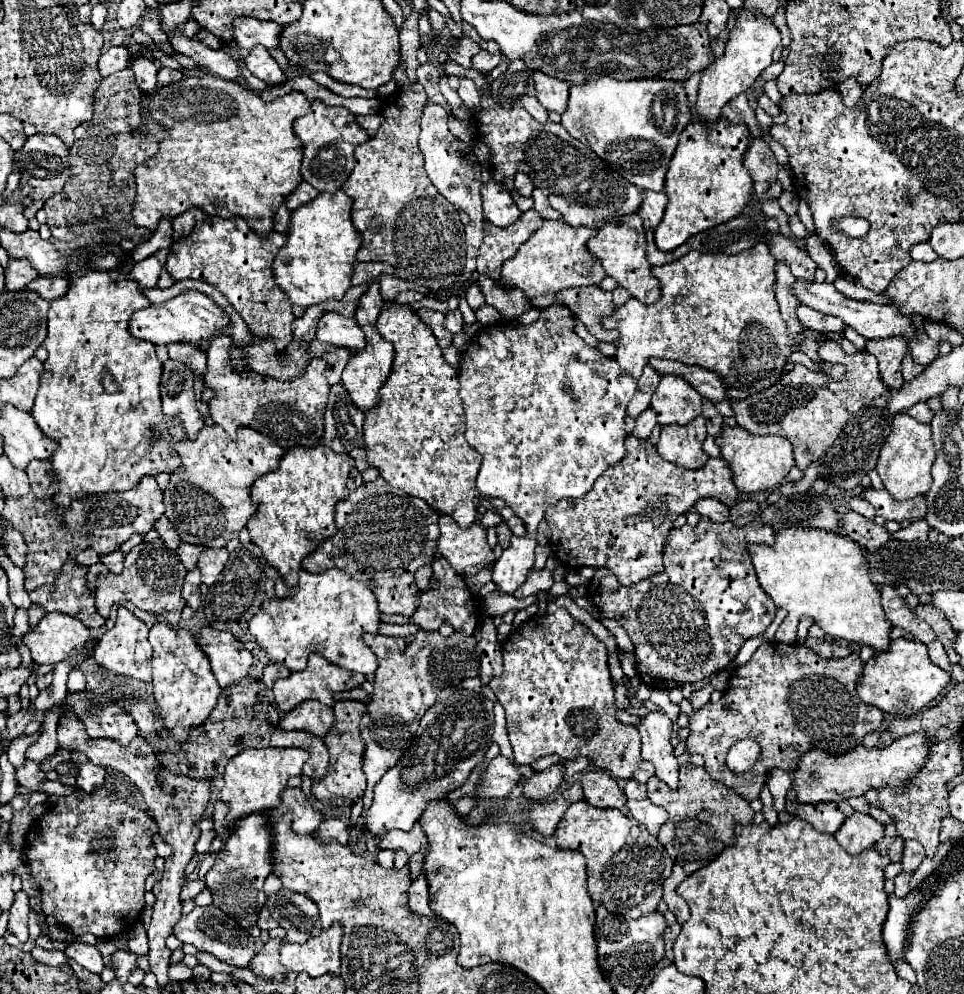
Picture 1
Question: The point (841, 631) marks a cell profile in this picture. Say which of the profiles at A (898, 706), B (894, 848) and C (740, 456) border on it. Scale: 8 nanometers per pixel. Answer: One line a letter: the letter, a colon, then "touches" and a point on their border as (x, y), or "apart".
A: touches (885, 650)
B: apart
C: apart

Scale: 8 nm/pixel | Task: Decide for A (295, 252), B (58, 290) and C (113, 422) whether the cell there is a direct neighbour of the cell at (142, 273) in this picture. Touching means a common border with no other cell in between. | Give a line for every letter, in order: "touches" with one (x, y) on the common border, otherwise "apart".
A: apart
B: apart
C: touches (131, 277)

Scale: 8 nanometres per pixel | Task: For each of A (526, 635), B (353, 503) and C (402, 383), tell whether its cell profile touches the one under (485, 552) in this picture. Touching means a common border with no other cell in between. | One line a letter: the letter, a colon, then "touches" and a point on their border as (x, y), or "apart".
A: apart
B: touches (438, 534)
C: touches (457, 522)

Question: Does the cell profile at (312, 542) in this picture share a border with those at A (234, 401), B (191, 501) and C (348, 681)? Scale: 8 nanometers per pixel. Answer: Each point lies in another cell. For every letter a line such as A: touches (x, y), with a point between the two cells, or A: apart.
A: touches (303, 446)
B: touches (256, 480)
C: apart

